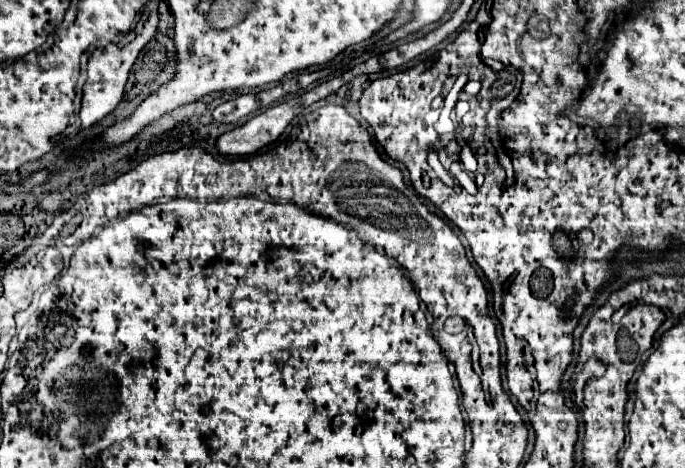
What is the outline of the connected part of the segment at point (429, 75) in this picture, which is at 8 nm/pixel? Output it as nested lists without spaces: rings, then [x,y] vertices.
[[[417,64],[409,70],[371,82],[359,100],[361,114],[371,124],[371,128],[375,132],[375,140],[385,148],[389,158],[403,162],[407,166],[407,170],[411,174],[411,182],[419,194],[425,190],[423,176],[431,170],[427,164],[427,148],[435,140],[433,126],[438,121],[442,110],[442,106],[438,110],[433,110],[431,102],[439,94],[445,92],[443,80],[445,80],[445,76],[441,76],[439,70],[435,70],[431,66],[427,68],[425,64]]]

